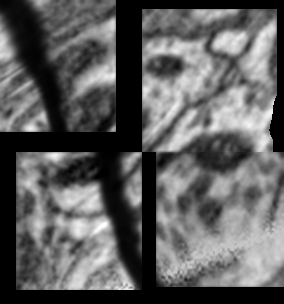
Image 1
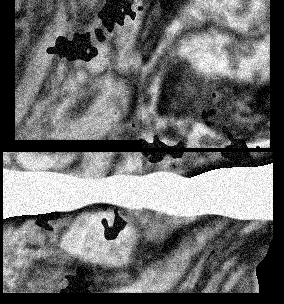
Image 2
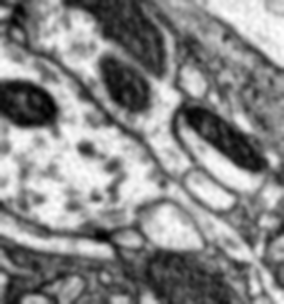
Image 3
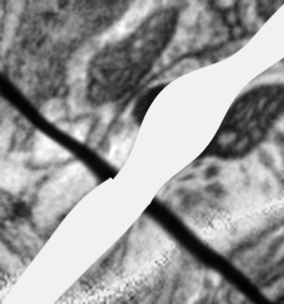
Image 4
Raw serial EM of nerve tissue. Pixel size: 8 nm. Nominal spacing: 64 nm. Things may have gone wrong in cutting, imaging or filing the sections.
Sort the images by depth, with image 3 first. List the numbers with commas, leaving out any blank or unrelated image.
3, 1, 2, 4

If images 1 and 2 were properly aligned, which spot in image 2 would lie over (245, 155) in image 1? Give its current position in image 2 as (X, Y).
(262, 134)

